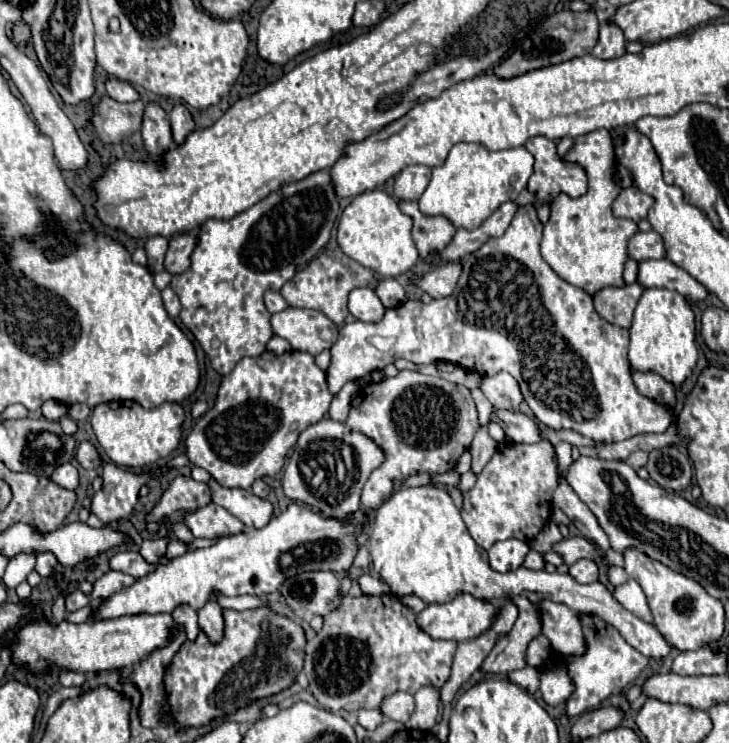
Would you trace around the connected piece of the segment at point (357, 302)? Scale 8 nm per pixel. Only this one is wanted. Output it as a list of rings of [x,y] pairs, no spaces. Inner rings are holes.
[[[354,289],[348,299],[348,309],[356,319],[364,323],[380,321],[386,311],[386,307],[372,289]]]

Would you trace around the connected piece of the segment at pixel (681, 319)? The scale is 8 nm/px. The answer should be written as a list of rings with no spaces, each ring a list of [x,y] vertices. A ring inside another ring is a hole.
[[[648,289],[638,301],[630,327],[628,361],[632,371],[652,371],[672,385],[682,385],[698,361],[694,337],[694,313],[686,299],[676,291]]]

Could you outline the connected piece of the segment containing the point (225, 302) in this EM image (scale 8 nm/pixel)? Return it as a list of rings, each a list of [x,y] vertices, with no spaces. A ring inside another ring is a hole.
[[[316,171],[302,181],[288,183],[280,191],[238,213],[232,219],[210,219],[200,225],[198,243],[190,255],[190,269],[174,275],[170,287],[182,303],[180,319],[194,333],[220,375],[228,375],[242,357],[264,353],[272,337],[270,313],[264,307],[264,291],[280,287],[328,243],[340,213],[328,171]]]

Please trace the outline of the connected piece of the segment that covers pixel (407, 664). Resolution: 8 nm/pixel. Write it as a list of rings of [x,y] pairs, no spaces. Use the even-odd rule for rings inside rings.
[[[362,595],[342,599],[340,609],[324,617],[322,631],[306,643],[304,673],[310,681],[310,691],[324,709],[330,711],[358,711],[358,709],[378,709],[382,699],[396,693],[416,693],[424,685],[442,687],[450,677],[450,665],[454,659],[458,643],[456,641],[434,641],[416,625],[416,613],[400,603],[396,595]]]

